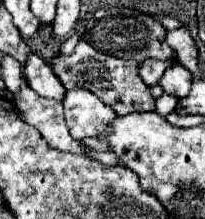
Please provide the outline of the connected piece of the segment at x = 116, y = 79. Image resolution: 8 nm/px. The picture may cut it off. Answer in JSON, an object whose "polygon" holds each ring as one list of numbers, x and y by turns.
{"polygon":[[79,40,75,52,71,56,55,56,51,60,55,76,61,84,81,84,91,90,97,98,101,98,109,108,115,110,117,116,125,116,131,112,147,112,155,110,155,98,149,92,149,86,139,78,139,64,123,58,115,58,103,52,97,52,85,40]]}

